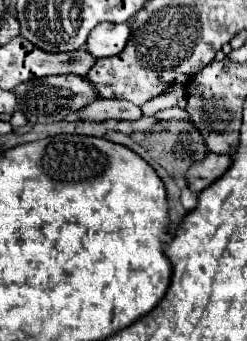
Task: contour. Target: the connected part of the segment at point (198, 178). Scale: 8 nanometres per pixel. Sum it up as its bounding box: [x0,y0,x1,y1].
[185,154,231,192]

